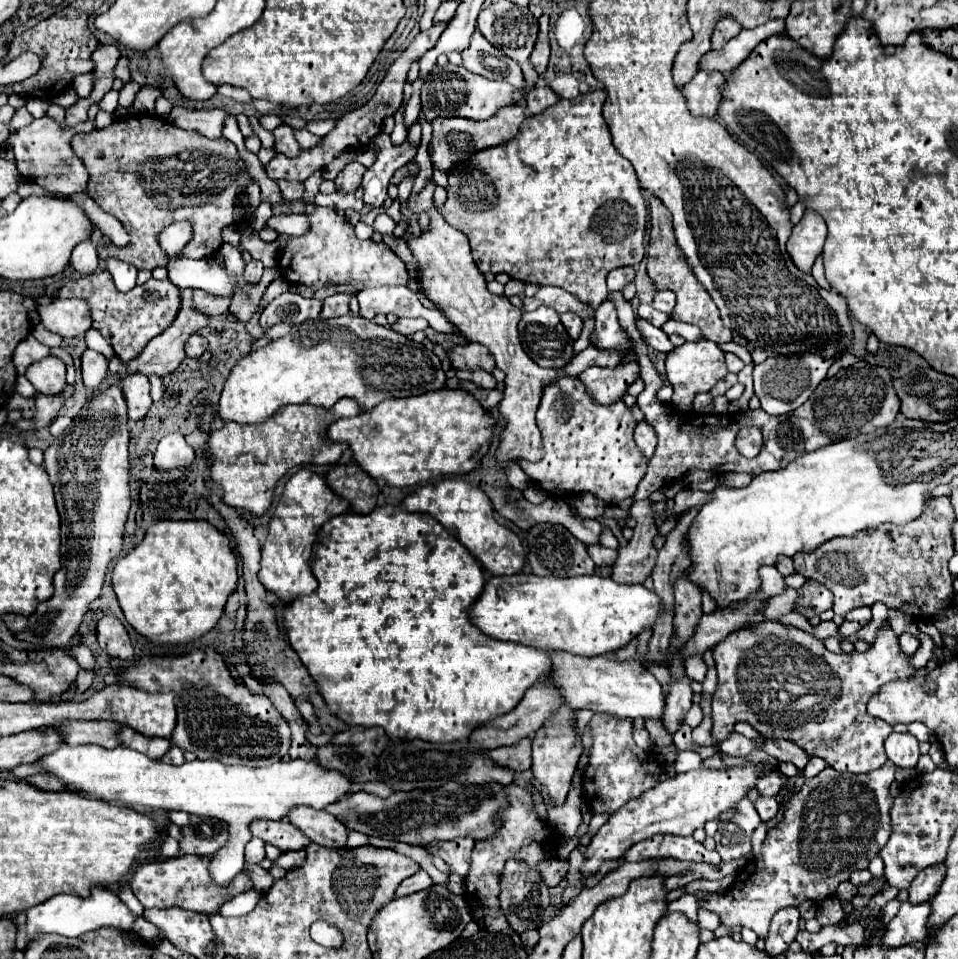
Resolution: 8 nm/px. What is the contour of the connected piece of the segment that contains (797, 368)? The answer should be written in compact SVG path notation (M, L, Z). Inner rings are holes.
M803 353L799 357L791 357L791 359L777 359L777 357L767 357L765 363L761 365L755 365L753 367L753 381L755 381L755 395L759 397L761 401L761 409L769 415L785 415L785 413L791 413L795 411L799 405L803 405L811 395L813 391L817 389L817 385L827 377L827 371L829 367L839 359L837 357L831 357L831 359L823 359L821 353Z

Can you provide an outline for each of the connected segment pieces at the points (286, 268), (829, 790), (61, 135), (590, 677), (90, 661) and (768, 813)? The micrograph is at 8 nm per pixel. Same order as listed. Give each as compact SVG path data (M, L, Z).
M315 207L315 213L309 215L309 223L311 231L303 237L291 237L279 259L277 269L287 283L301 283L311 289L351 283L357 291L379 285L407 285L409 275L405 263L385 243L357 239L353 225L333 209Z
M887 761L881 769L875 769L865 775L839 773L831 767L823 769L817 777L807 781L799 793L787 801L781 823L777 823L765 837L763 847L755 859L749 859L745 869L737 875L733 887L725 893L707 893L695 891L699 907L711 913L717 913L721 925L725 927L749 927L761 939L767 937L771 917L783 907L799 907L803 901L823 903L827 897L835 895L835 889L841 881L849 881L849 875L857 869L867 869L869 861L881 851L891 833L889 809L893 797L889 795L889 785L895 781L895 765Z
M47 115L41 119L35 119L27 127L9 135L13 153L15 153L17 171L21 173L21 177L25 177L33 183L39 183L47 193L59 193L63 197L69 197L69 195L85 191L89 175L87 175L83 161L73 153L71 139L77 133L91 133L93 129L95 129L95 125L91 121L85 121L77 127L61 129L61 125Z
M553 651L551 669L547 677L553 679L565 705L571 709L591 709L595 713L609 713L627 719L661 719L665 699L661 695L661 685L653 673L643 671L639 661L613 661L613 657L577 657L565 651Z
M75 645L71 647L71 651L67 651L77 663L81 669L85 671L95 671L95 655L91 653L91 649L87 649L85 645Z
M759 797L755 801L755 809L761 819L773 819L779 811L779 803L773 797Z

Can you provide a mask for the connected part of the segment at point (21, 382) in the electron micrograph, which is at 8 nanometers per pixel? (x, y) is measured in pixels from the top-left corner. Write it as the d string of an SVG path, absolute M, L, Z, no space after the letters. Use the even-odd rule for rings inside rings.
M18 376L15 384L15 392L26 398L33 398L36 392L29 380L24 376Z

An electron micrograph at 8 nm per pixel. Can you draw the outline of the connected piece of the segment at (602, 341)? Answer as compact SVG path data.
M605 299L595 311L595 333L597 333L597 343L595 343L597 347L627 351L627 357L623 359L623 363L627 359L633 359L631 341L629 341L627 333L621 329L621 325L617 321L615 305L609 299Z

